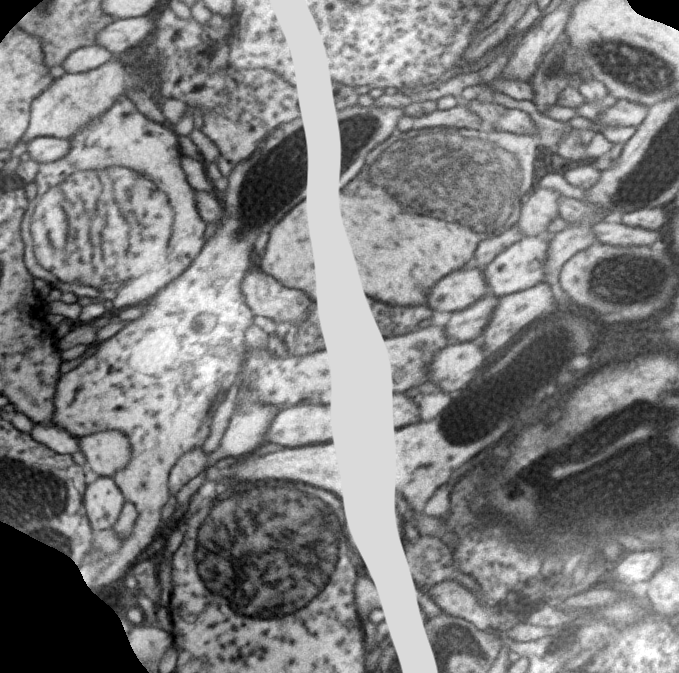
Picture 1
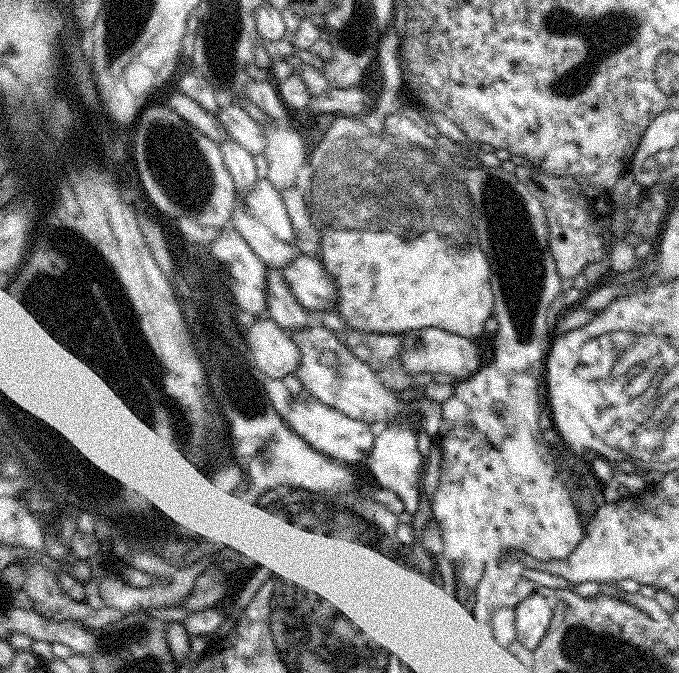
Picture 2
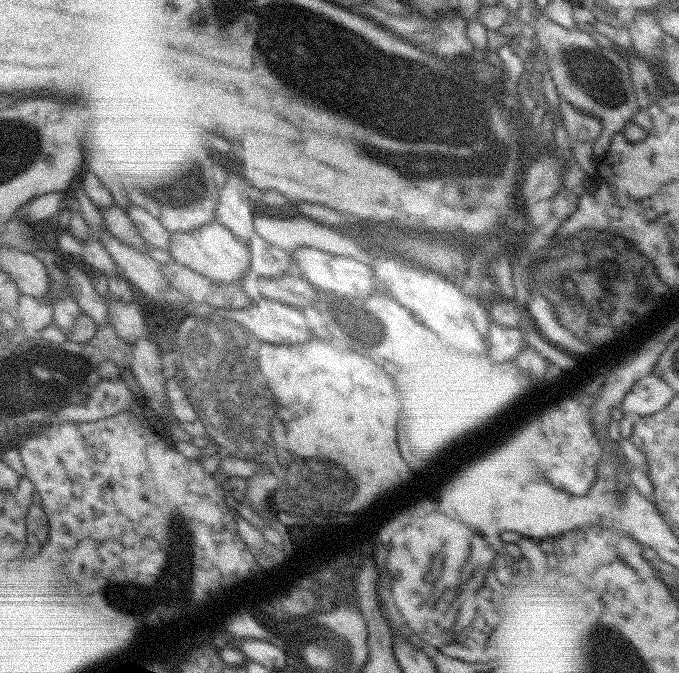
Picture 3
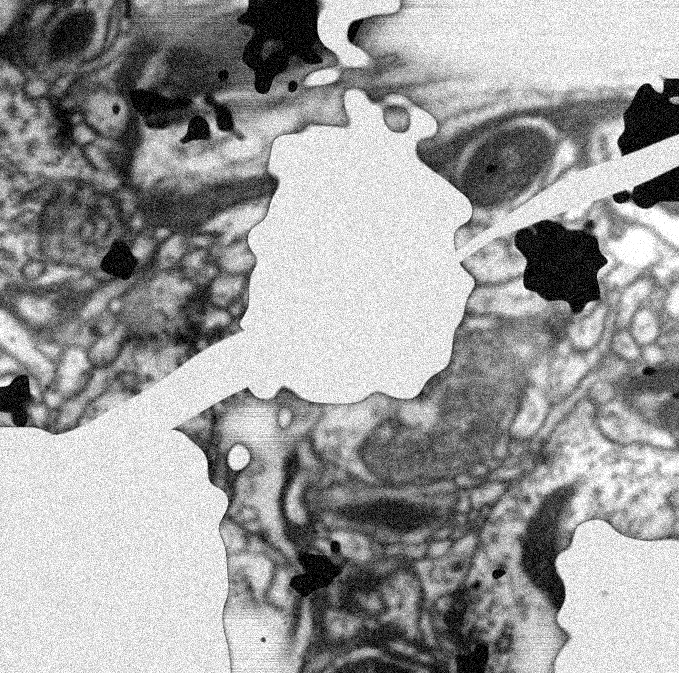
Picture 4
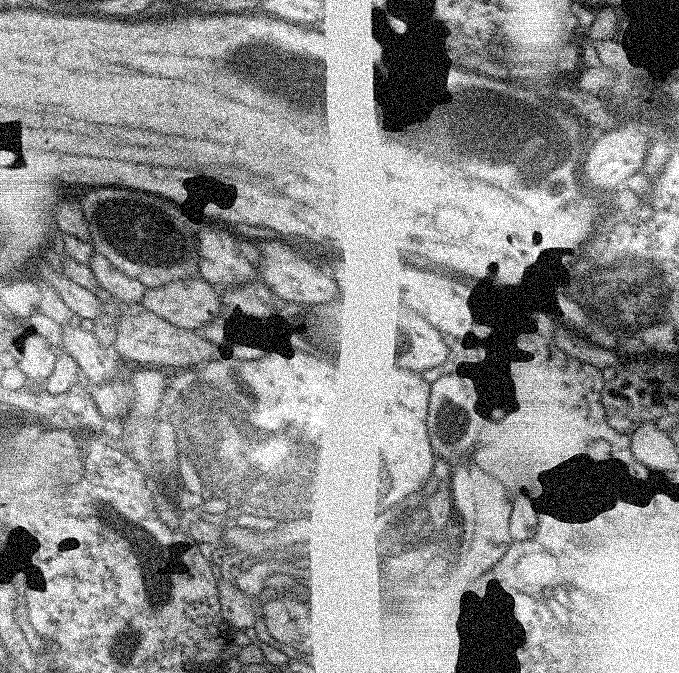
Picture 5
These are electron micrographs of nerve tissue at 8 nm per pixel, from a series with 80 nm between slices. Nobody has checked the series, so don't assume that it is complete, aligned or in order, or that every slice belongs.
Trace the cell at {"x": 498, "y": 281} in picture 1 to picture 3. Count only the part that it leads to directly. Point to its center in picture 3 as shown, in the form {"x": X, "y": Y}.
{"x": 214, "y": 253}

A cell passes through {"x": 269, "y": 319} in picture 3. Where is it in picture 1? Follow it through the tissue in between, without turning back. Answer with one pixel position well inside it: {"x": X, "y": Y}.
{"x": 459, "y": 289}

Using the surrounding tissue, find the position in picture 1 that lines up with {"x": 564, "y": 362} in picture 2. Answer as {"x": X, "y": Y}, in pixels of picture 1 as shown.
{"x": 182, "y": 240}

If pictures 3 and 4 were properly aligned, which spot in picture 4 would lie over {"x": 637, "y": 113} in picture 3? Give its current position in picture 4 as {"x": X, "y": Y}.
{"x": 32, "y": 70}

